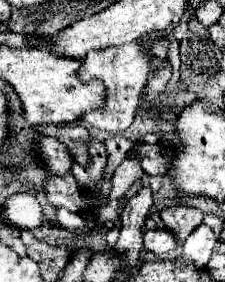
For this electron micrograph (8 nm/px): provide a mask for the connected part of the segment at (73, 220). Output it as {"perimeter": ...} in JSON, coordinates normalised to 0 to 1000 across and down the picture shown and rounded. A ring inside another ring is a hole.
{"perimeter":[[[258,738],[258,794],[267,801],[284,801],[284,809],[373,809],[382,801],[382,787],[364,780],[364,766],[356,759],[329,759],[329,752],[311,752],[311,745],[284,745],[284,738]]]}

